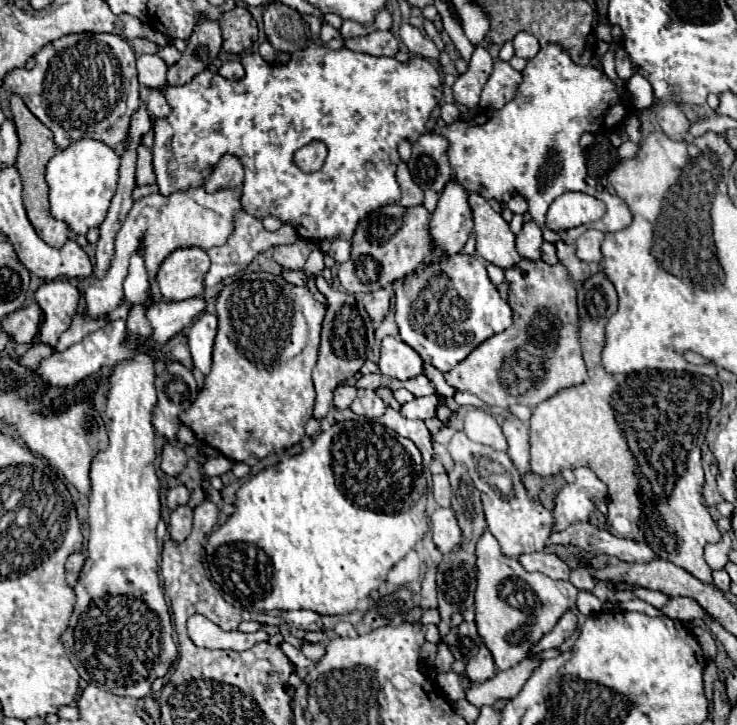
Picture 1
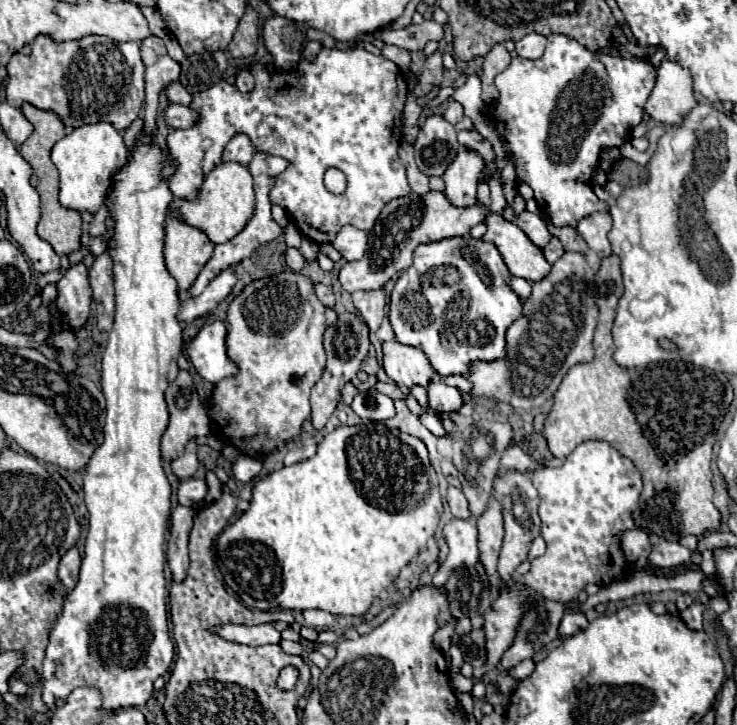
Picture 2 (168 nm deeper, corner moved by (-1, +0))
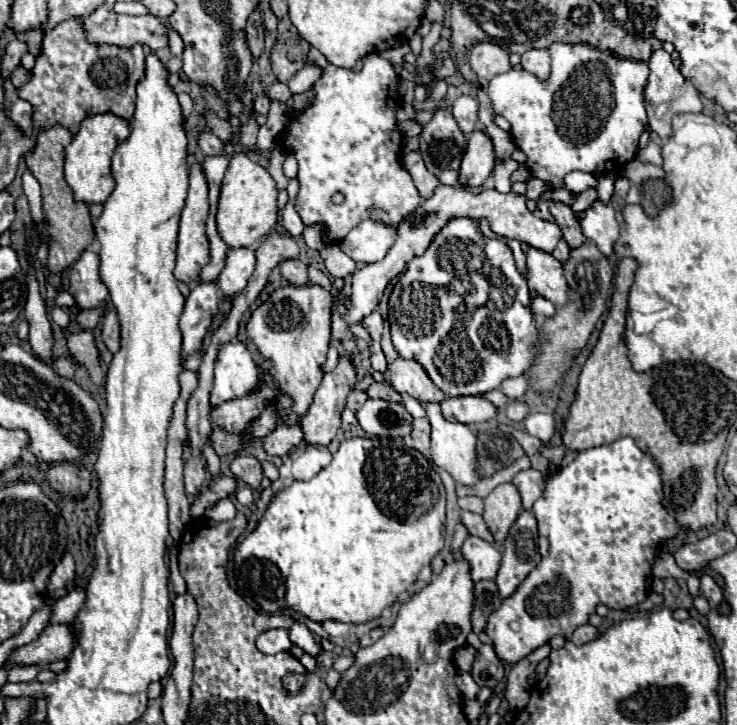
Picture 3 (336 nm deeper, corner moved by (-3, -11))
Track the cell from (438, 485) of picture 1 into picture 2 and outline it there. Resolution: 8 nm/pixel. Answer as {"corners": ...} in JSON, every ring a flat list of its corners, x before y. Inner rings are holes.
{"corners":[[452,486,448,488,448,506,450,506,454,518,462,518,462,520,470,518,468,500,466,500,466,496,458,488,452,488]]}

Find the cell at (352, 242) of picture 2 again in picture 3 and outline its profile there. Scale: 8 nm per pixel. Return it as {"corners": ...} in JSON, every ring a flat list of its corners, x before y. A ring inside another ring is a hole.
{"corners":[[360,223,342,239,340,249,356,263,376,263,386,255,390,243,394,243,394,235,394,225]]}

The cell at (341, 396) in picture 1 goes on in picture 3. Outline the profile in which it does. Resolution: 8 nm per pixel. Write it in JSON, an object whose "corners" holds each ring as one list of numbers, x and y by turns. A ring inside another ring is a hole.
{"corners":[[352,389,350,395,348,395,348,399,346,399,346,407,348,407,350,411,358,411,358,407,362,407,366,399,368,399,368,395,366,395,364,391]]}

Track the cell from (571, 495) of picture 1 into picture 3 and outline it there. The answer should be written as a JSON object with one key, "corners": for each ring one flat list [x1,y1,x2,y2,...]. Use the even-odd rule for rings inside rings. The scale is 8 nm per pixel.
{"corners":[[630,437,580,451,570,465,550,475,544,493,532,507,540,535,550,541,550,553,520,583,520,587,502,601,484,629,502,663,518,663,558,633,570,639,572,631,578,625,586,625,590,613,594,613,600,603,608,609,626,609,646,599,646,579,652,577,652,561,658,553,658,545,680,531,674,519,666,513,662,497,658,465,650,455,642,453]]}

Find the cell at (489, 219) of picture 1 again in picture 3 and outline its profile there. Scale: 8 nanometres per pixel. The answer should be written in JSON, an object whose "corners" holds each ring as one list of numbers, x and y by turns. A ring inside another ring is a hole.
{"corners":[[530,247,526,253,526,281,532,291,552,301,554,305,562,305,568,299,566,279,562,275,562,263,556,261,550,253]]}

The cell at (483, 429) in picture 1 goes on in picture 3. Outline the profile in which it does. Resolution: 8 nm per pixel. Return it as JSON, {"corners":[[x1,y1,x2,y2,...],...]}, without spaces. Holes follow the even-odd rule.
{"corners":[[538,469,518,471,512,477,512,483,516,485,516,489,522,497,524,509,532,509,534,499,538,499,538,495,542,495,542,491,544,491,546,479,548,479,548,471,538,471]]}

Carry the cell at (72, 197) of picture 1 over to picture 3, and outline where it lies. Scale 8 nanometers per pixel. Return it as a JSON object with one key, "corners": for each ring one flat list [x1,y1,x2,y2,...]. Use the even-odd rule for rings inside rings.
{"corners":[[94,115,82,121,78,135,74,135,64,151,64,177,74,191,74,201,92,205,108,199,114,187,114,179,110,179,110,159,116,147,126,141,126,135,130,135,130,125,116,115]]}

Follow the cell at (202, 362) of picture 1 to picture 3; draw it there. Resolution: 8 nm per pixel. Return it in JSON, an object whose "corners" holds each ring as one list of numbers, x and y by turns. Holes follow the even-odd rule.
{"corners":[[232,341,220,347,214,363,214,387,210,405,244,397,258,385,258,367,244,343]]}

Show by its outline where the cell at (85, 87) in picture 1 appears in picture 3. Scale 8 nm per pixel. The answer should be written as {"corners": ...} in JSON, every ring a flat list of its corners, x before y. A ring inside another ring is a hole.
{"corners":[[68,19,44,33,42,51,30,71,30,81,18,89,18,97,32,105,34,129,64,125,76,135,80,123,90,115,112,113,132,121,136,85,144,79,144,73,146,61,140,45,122,49,86,43,80,19]]}

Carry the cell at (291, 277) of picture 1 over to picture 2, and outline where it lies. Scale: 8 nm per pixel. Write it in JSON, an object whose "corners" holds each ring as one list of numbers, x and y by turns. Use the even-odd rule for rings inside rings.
{"corners":[[314,284,314,288,316,288,318,300,320,300,326,308,334,308,334,294,332,294,332,288,326,286,326,284]]}

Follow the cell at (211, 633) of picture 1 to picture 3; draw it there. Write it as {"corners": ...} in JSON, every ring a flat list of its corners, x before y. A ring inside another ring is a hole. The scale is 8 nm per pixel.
{"corners":[[272,629,272,631,264,631,262,635,258,635,256,647,258,647,258,651,262,651,266,655,276,655,280,651,288,651,292,647,292,643,288,639,286,629]]}

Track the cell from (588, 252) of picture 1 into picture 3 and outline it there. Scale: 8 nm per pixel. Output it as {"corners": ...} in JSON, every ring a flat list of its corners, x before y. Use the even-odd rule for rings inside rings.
{"corners":[[594,201,594,205,584,211,580,225,582,225,584,237,596,243,598,251,604,257,610,257,614,251,614,243,618,239,618,221,616,221,614,209,610,205]]}

